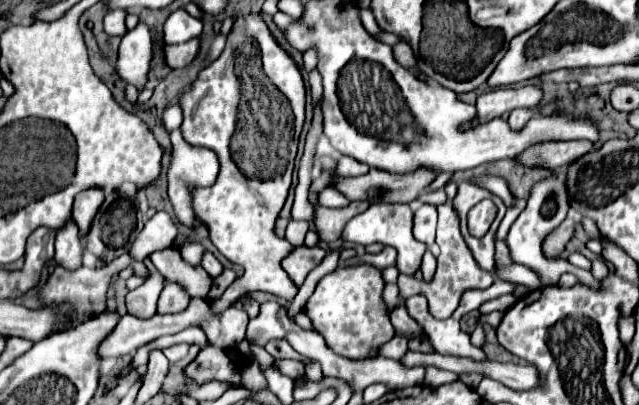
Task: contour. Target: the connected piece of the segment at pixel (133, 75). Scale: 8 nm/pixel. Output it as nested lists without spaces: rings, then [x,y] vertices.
[[[138,22],[138,26],[134,30],[128,30],[120,42],[118,62],[116,62],[118,76],[124,82],[136,86],[138,90],[144,90],[148,80],[150,60],[152,60],[150,30],[144,22]]]

